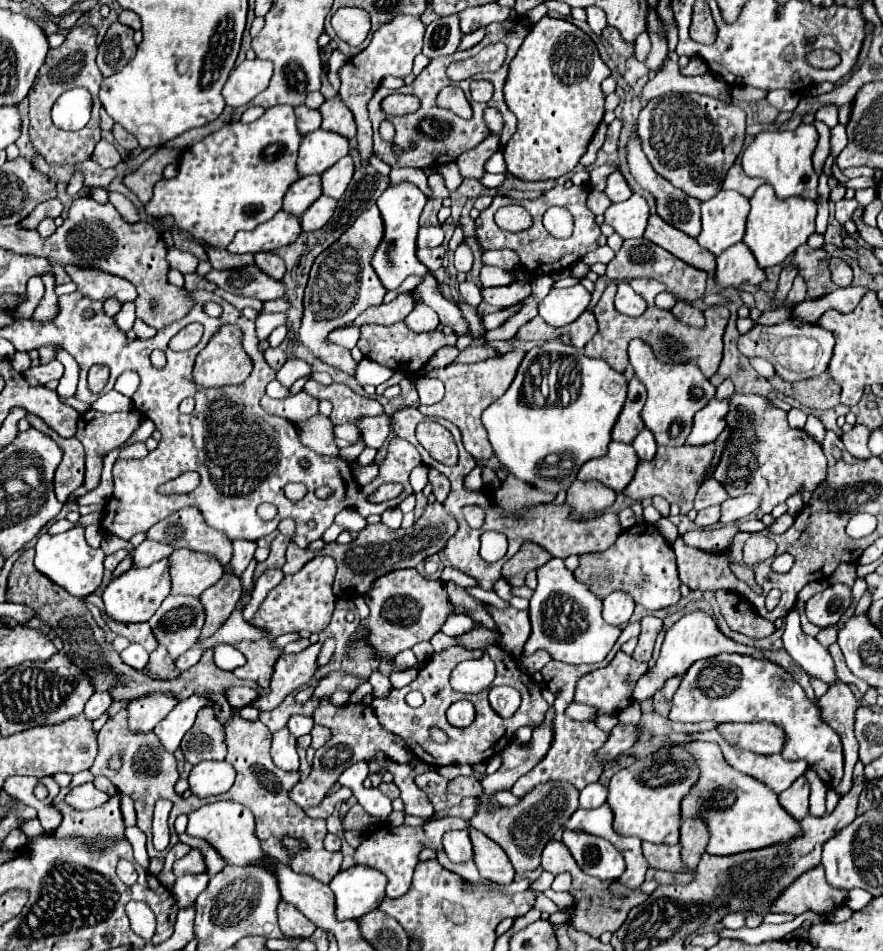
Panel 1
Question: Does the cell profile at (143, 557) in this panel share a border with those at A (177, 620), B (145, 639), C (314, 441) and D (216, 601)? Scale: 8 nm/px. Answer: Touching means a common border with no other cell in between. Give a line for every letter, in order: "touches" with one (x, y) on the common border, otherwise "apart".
A: apart
B: apart
C: apart
D: apart

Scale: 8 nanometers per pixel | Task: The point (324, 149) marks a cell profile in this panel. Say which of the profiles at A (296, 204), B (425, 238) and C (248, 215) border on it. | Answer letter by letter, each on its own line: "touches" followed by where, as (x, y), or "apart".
A: touches (310, 175)
B: apart
C: touches (297, 158)

